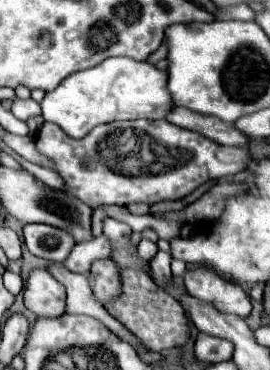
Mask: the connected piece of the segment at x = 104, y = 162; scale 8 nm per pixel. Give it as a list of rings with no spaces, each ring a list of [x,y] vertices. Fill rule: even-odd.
[[[164,119],[114,121],[94,127],[84,139],[68,137],[56,123],[44,123],[36,135],[38,149],[56,163],[56,171],[68,185],[68,193],[86,205],[160,203],[184,195],[156,195],[158,191],[192,193],[206,181],[236,175],[246,169],[250,153],[240,147],[222,147],[196,131],[186,131]]]

